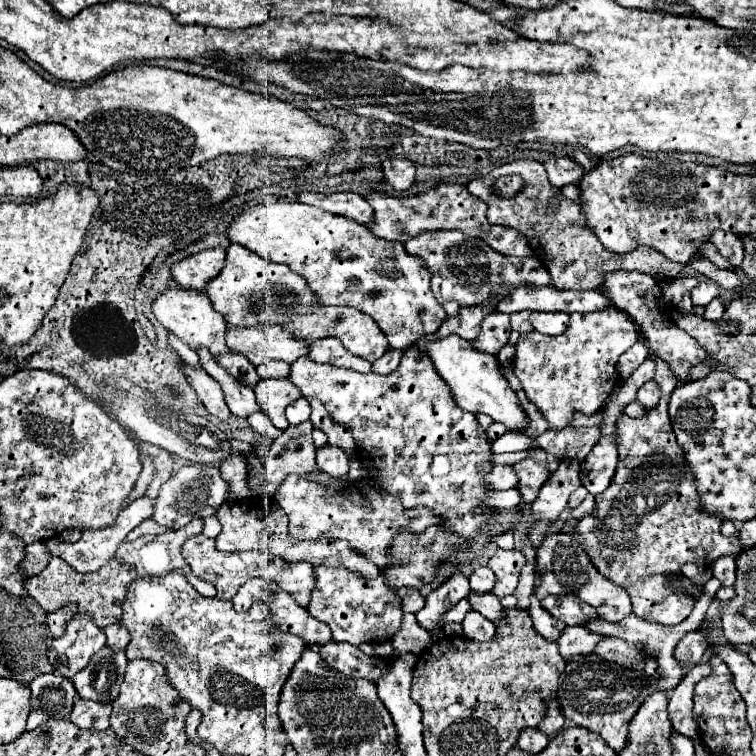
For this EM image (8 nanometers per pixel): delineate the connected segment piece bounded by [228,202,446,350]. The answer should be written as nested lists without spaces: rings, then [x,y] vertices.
[[[262,202],[252,210],[246,210],[228,228],[228,238],[270,262],[288,264],[308,282],[308,286],[316,292],[320,304],[352,306],[364,314],[370,314],[380,326],[380,330],[384,330],[390,348],[394,350],[406,350],[420,336],[436,334],[436,330],[446,318],[442,304],[434,298],[430,290],[432,272],[424,266],[424,260],[408,254],[402,242],[388,242],[384,238],[376,238],[376,234],[372,234],[366,226],[350,218],[328,214],[302,202]]]

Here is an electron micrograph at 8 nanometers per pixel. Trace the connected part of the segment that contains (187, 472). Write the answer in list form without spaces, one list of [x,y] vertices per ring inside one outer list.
[[[182,466],[168,482],[162,484],[154,504],[154,518],[158,524],[172,530],[186,526],[192,518],[210,516],[210,510],[218,510],[228,500],[228,484],[222,480],[216,466]]]

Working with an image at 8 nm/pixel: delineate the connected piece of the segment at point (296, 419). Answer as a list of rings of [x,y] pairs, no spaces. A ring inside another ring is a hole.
[[[300,398],[300,400],[292,402],[292,404],[288,404],[288,408],[286,408],[286,418],[288,418],[288,422],[290,422],[292,426],[310,420],[310,415],[310,404],[308,404],[308,400],[304,400],[304,398]]]

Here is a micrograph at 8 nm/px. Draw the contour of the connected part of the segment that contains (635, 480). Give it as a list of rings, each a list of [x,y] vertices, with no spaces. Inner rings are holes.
[[[650,354],[650,358],[656,362],[654,382],[660,386],[660,402],[642,418],[620,416],[616,420],[618,466],[614,480],[604,494],[596,496],[596,508],[586,516],[592,522],[588,520],[588,524],[584,524],[582,518],[574,528],[574,536],[588,550],[600,574],[628,590],[636,616],[654,624],[676,626],[692,612],[694,600],[684,598],[668,574],[680,574],[680,566],[688,562],[712,566],[718,556],[740,554],[742,546],[738,534],[722,536],[722,518],[706,514],[698,502],[692,472],[686,468],[684,452],[676,444],[668,418],[668,398],[676,388],[676,374],[672,374],[668,364],[660,362],[656,354]],[[620,486],[660,486],[660,506],[646,514],[630,514],[630,504]]]

